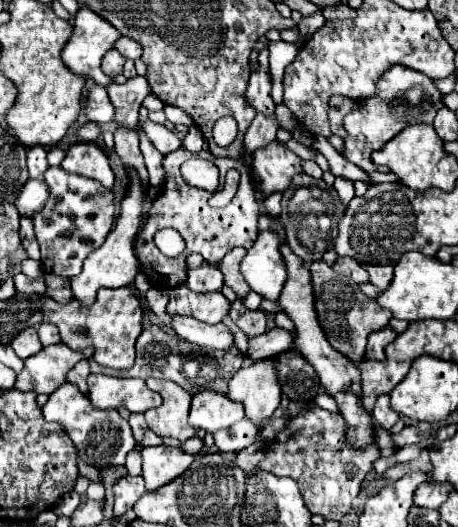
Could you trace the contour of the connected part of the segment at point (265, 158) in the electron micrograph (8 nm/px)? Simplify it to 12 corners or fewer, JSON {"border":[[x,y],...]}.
{"border":[[280,141],[254,151],[266,195],[286,191],[302,159]]}

